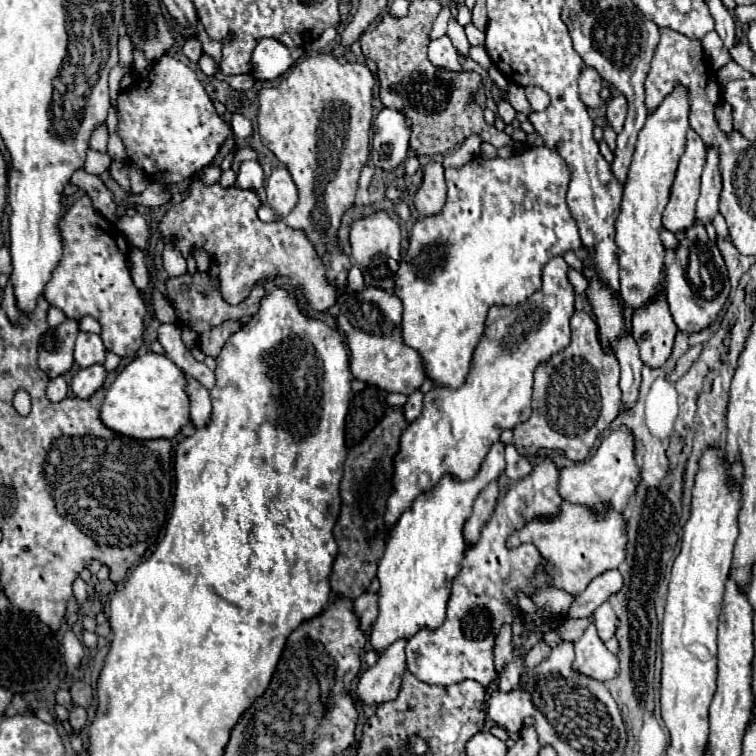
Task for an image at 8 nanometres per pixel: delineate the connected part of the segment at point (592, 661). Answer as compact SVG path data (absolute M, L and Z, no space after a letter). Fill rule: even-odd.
M594 624L586 628L586 632L574 642L574 668L586 676L598 678L602 682L614 678L618 674L618 658L608 652L604 642L598 638Z

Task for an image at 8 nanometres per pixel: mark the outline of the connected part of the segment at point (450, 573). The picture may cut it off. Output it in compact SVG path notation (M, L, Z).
M494 442L480 472L470 482L458 482L450 476L442 478L432 490L420 494L412 508L408 508L392 526L384 556L378 564L378 618L370 632L374 652L380 654L392 642L400 638L408 640L422 628L436 630L442 626L450 596L450 578L456 578L466 550L466 542L462 538L466 516L470 516L472 502L480 490L488 482L496 480L504 472L504 466L504 444Z

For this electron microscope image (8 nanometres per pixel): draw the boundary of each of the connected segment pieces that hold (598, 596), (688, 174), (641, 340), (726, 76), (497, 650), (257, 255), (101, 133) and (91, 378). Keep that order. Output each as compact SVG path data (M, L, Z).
M606 570L596 576L582 594L578 594L570 606L570 618L590 618L592 612L622 588L622 576L618 570Z
M688 130L686 150L680 158L676 180L672 184L670 202L664 208L662 224L666 230L678 234L694 224L694 206L700 194L700 174L706 164L706 148L702 138Z
M664 294L632 316L632 336L640 348L640 360L648 368L662 368L666 364L676 332Z
M730 62L730 64L722 66L722 68L716 72L716 76L718 76L720 86L724 88L724 86L726 86L726 82L730 82L730 80L734 80L734 78L750 78L752 74L750 74L750 72L746 72L746 70L742 70L736 62Z
M502 624L498 636L496 636L496 646L494 646L494 664L496 664L496 672L500 674L502 668L506 666L506 662L510 660L512 654L512 644L510 644L510 626Z
M198 174L190 182L188 196L162 216L158 232L164 244L172 242L184 258L198 254L198 250L204 248L218 262L220 292L228 304L240 304L256 284L284 276L290 280L290 286L302 294L310 310L324 312L334 306L338 292L328 286L324 278L324 264L316 258L316 252L306 236L300 230L290 230L282 220L270 224L260 222L256 216L258 206L260 198L252 190L236 186L224 188L220 184L206 186L202 174Z
M98 124L98 128L90 136L90 150L106 152L106 144L108 144L108 128L106 124Z
M92 364L88 368L80 368L74 376L72 376L72 392L78 398L88 398L90 394L94 394L98 388L102 388L106 380L106 370L102 364Z

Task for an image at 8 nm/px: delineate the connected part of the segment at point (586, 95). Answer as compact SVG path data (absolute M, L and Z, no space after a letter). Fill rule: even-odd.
M584 66L580 70L580 76L578 76L578 90L580 90L582 102L586 106L590 106L590 108L598 108L602 104L602 100L600 100L600 88L602 88L600 74L594 68Z

